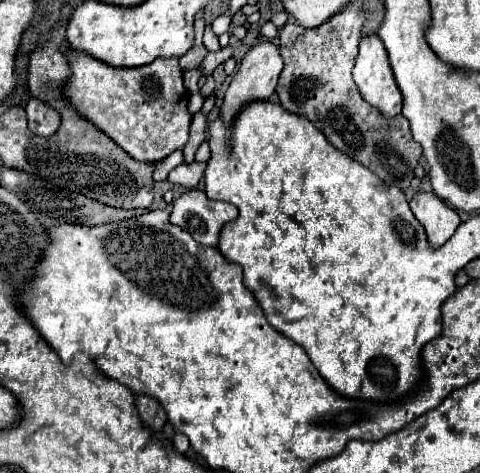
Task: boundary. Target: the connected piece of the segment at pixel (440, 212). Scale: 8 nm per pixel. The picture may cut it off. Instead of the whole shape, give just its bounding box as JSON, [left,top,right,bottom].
[409,191,461,247]

